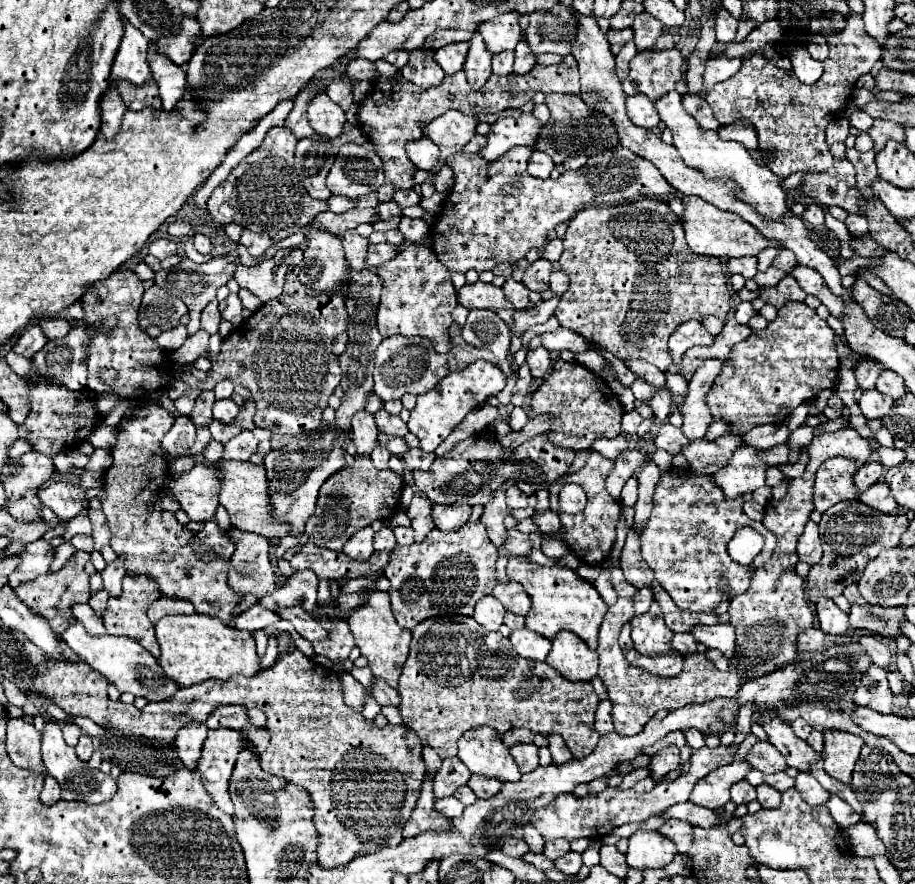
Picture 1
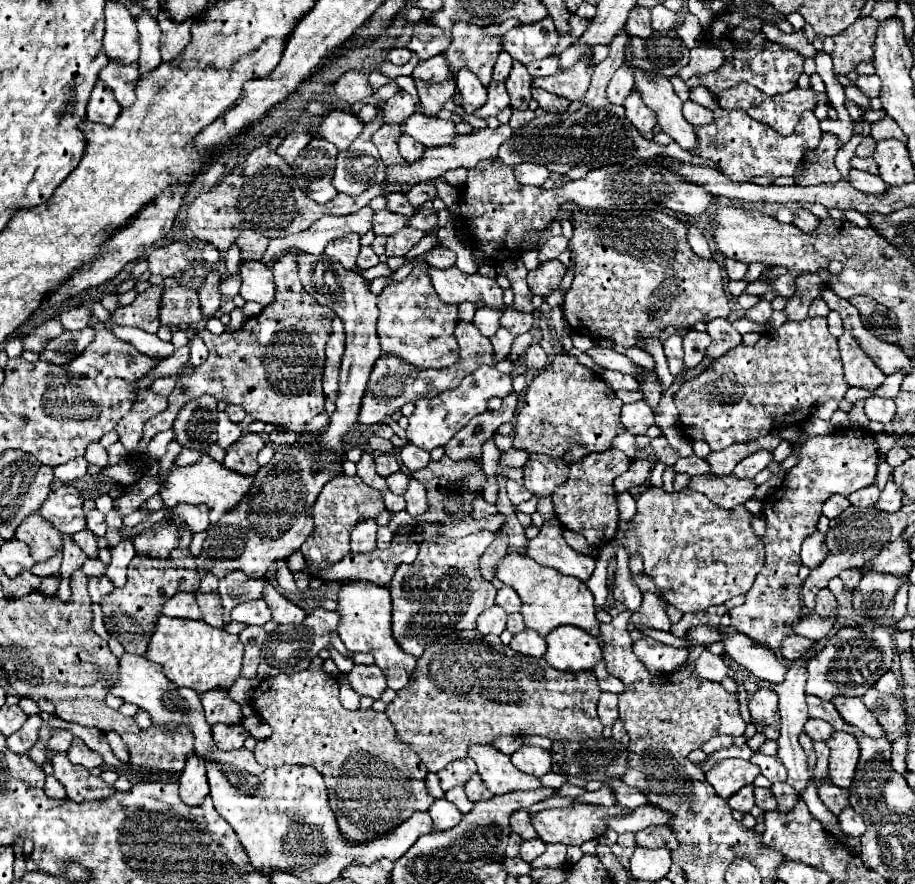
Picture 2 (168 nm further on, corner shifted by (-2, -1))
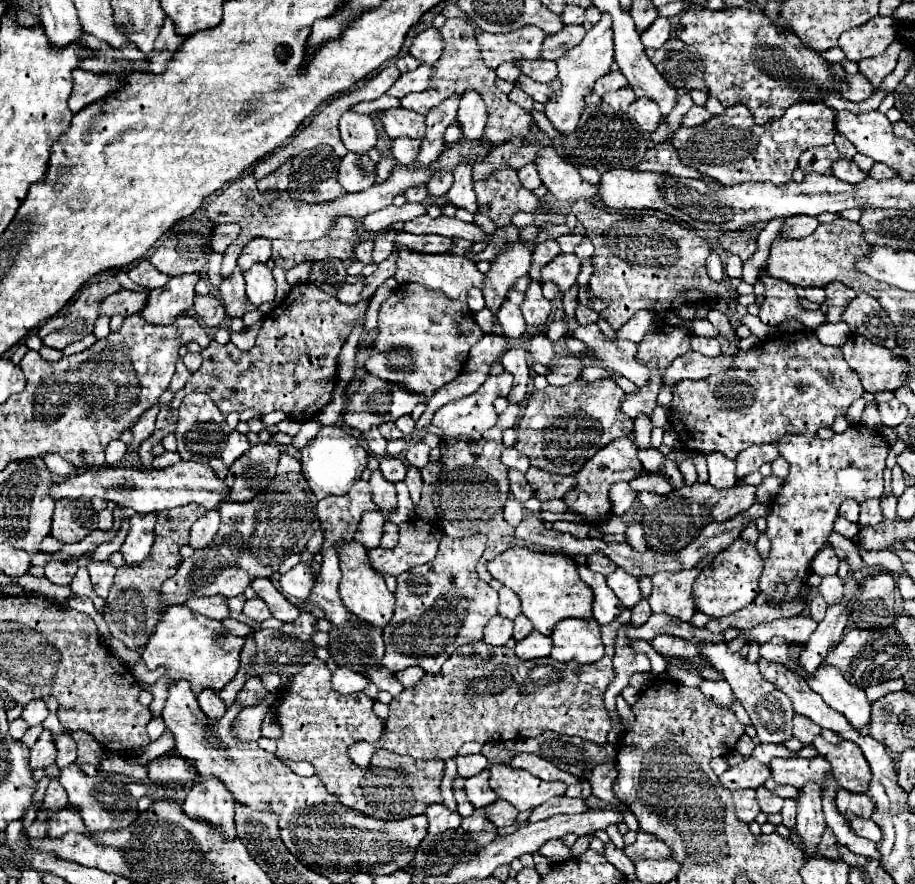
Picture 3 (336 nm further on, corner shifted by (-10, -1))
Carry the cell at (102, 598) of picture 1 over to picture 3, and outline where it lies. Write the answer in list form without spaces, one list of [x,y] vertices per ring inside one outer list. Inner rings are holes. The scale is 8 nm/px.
[[[90,560],[88,564],[88,574],[90,574],[90,580],[92,580],[92,586],[94,586],[94,592],[106,600],[108,596],[108,590],[112,586],[112,580],[114,580],[114,574],[116,574],[116,568],[110,564],[110,562],[96,562],[96,560]]]

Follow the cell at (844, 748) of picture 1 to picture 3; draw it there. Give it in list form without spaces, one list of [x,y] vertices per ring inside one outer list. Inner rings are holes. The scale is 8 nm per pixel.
[[[824,738],[814,740],[814,748],[832,764],[832,774],[840,788],[848,792],[866,792],[868,782],[872,778],[870,766],[862,754],[862,750],[854,742],[830,744]]]

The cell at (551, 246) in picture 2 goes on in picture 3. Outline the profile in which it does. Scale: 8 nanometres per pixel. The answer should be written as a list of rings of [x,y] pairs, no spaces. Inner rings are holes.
[[[546,240],[546,242],[540,242],[534,246],[534,252],[532,252],[532,266],[530,266],[530,278],[538,283],[541,283],[540,272],[542,266],[546,266],[552,258],[556,258],[556,254],[560,254],[560,248],[556,244],[556,240]]]

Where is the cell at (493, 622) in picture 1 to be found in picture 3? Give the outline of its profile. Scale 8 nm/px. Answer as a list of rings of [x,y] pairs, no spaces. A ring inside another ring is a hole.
[[[494,616],[486,630],[484,630],[484,642],[490,644],[490,646],[504,646],[510,638],[512,638],[512,620],[508,618],[500,618],[500,616]]]

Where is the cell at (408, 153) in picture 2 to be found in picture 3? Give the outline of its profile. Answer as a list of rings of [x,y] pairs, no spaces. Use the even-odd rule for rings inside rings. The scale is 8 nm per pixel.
[[[400,136],[392,142],[392,154],[398,164],[412,162],[412,158],[416,158],[416,148],[420,148],[420,142],[408,136]]]

